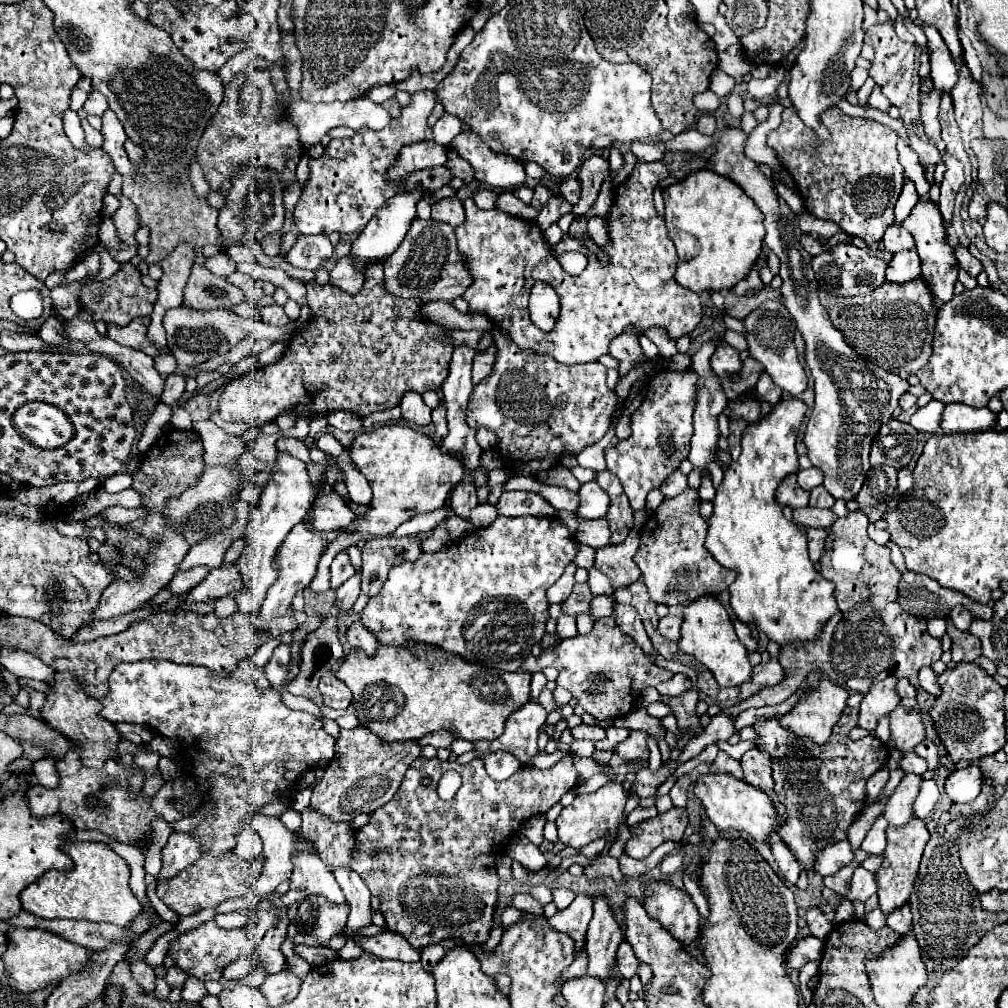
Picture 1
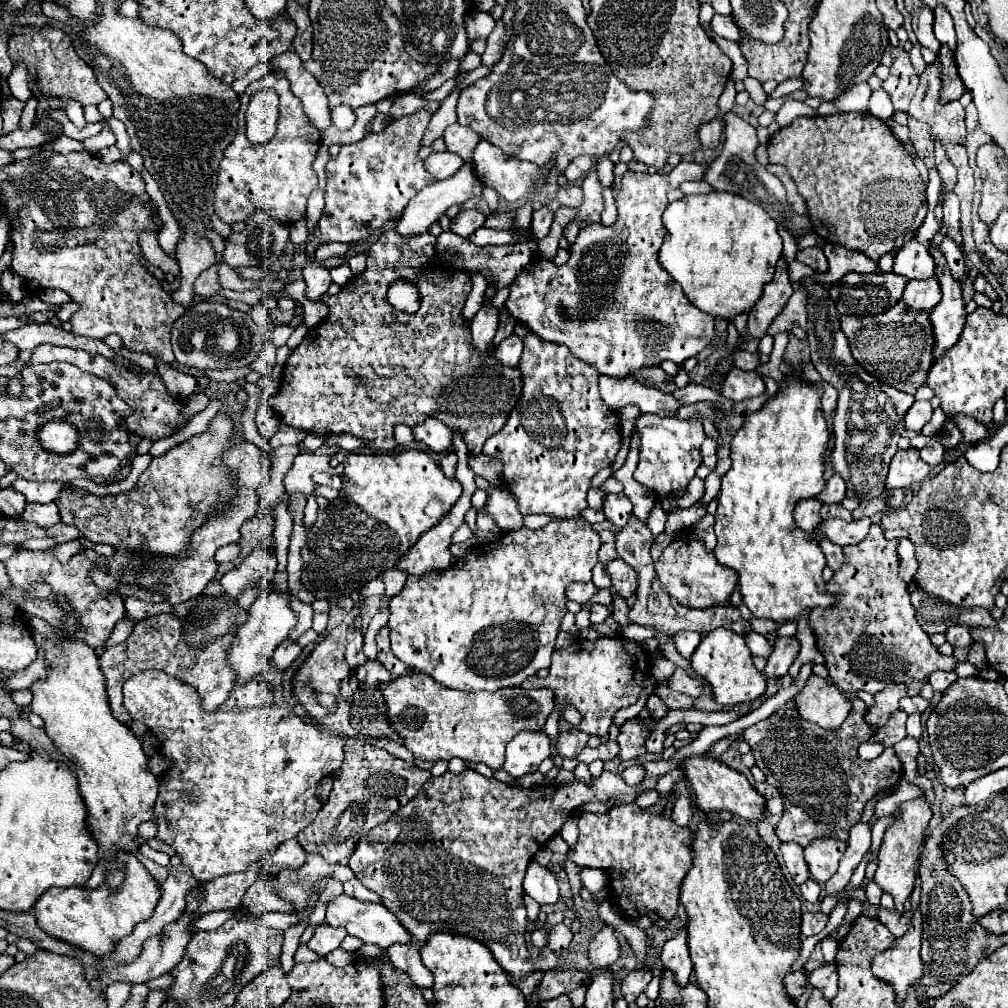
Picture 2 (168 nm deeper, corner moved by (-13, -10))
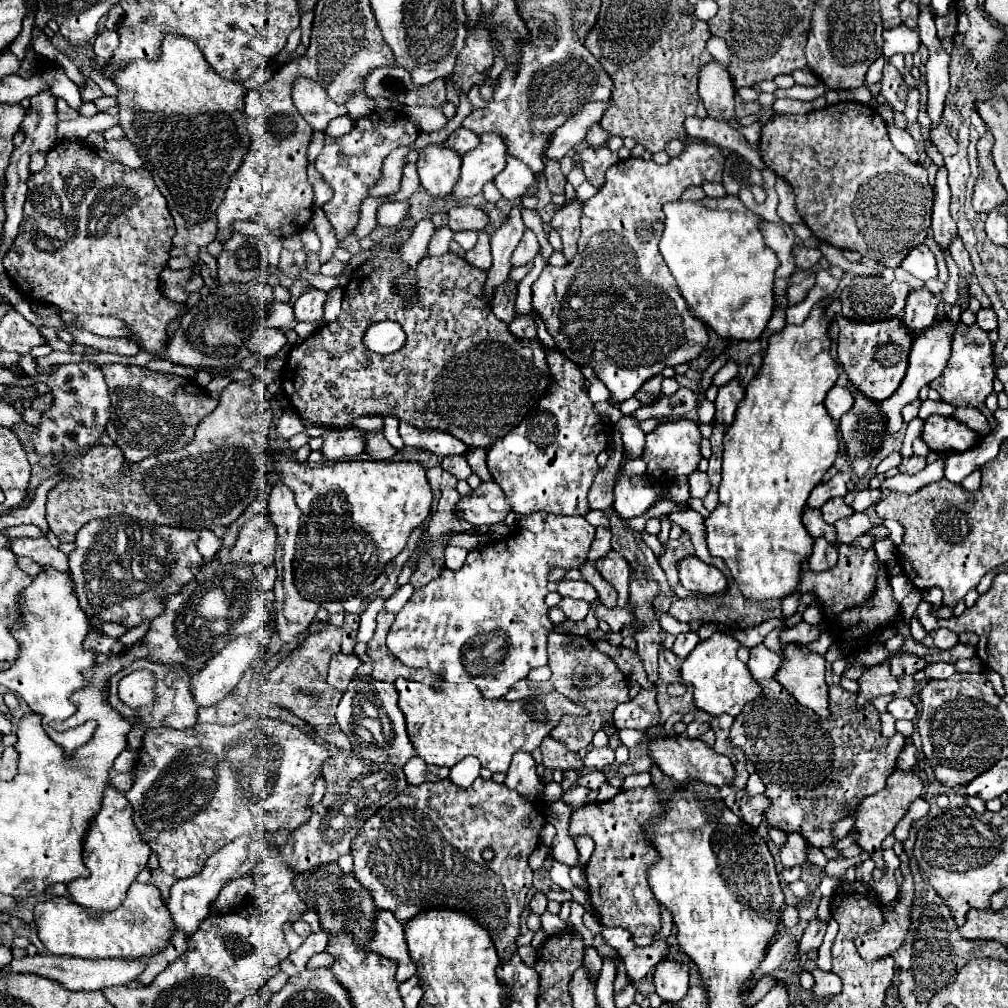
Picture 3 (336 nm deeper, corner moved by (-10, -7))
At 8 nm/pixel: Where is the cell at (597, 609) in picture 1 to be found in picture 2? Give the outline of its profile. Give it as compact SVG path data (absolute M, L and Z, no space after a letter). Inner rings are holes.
M591 603L591 605L589 605L589 611L591 611L589 621L591 621L593 625L603 623L603 621L605 621L605 619L611 615L611 611L609 611L605 605L597 605L597 603Z

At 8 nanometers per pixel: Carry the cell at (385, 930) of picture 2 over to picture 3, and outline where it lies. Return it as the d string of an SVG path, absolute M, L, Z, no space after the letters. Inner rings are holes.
M376 910L372 938L368 938L366 942L360 942L360 946L364 950L372 950L392 958L397 963L397 982L408 980L416 972L416 966L408 954L404 926L388 910Z

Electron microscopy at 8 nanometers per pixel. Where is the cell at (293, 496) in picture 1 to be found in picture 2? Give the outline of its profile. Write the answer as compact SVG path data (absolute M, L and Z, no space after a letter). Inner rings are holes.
M323 445L321 449L317 451L309 451L309 453L303 453L303 455L297 455L295 457L295 463L293 467L287 471L285 475L285 491L289 495L293 493L303 493L303 495L309 495L309 493L315 493L315 487L317 483L311 479L311 475L318 472L328 472L332 475L340 475L343 472L343 466L339 464L333 468L329 465L331 457L337 455L341 449L339 447L331 447L331 445Z

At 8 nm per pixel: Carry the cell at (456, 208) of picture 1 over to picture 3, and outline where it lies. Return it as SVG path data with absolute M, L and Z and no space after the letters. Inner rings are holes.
M460 206L460 208L452 208L448 212L448 226L454 232L482 230L488 226L488 216L476 206Z

